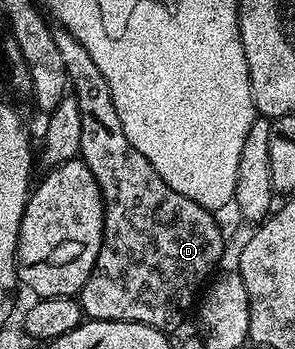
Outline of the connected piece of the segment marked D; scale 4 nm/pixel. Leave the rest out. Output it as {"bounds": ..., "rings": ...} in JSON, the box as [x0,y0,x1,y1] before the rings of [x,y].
{"bounds":[50,24,222,333],"rings":[[[55,24],[51,28],[50,34],[56,43],[56,48],[60,51],[62,62],[64,62],[66,80],[72,90],[72,95],[76,99],[76,103],[80,103],[80,147],[78,148],[80,160],[88,167],[88,171],[92,171],[92,175],[96,175],[96,183],[100,183],[102,202],[106,208],[100,255],[96,255],[96,263],[78,297],[82,305],[82,312],[89,320],[140,322],[162,332],[172,333],[172,330],[181,325],[192,303],[194,302],[194,305],[197,302],[200,290],[211,280],[210,272],[217,267],[218,260],[222,257],[222,229],[218,226],[217,219],[214,218],[217,216],[211,210],[200,207],[200,203],[192,203],[192,199],[188,199],[188,195],[180,195],[180,191],[172,191],[172,187],[168,187],[168,183],[164,183],[164,179],[160,179],[156,167],[152,167],[152,163],[148,163],[148,159],[144,159],[144,155],[140,155],[140,151],[136,151],[136,147],[132,147],[132,143],[128,143],[128,135],[124,135],[124,127],[120,127],[120,115],[116,115],[116,103],[112,103],[112,91],[108,87],[108,79],[104,79],[100,67],[96,67],[96,62],[92,60],[92,55],[88,55],[85,47],[73,38],[63,25]]]}

